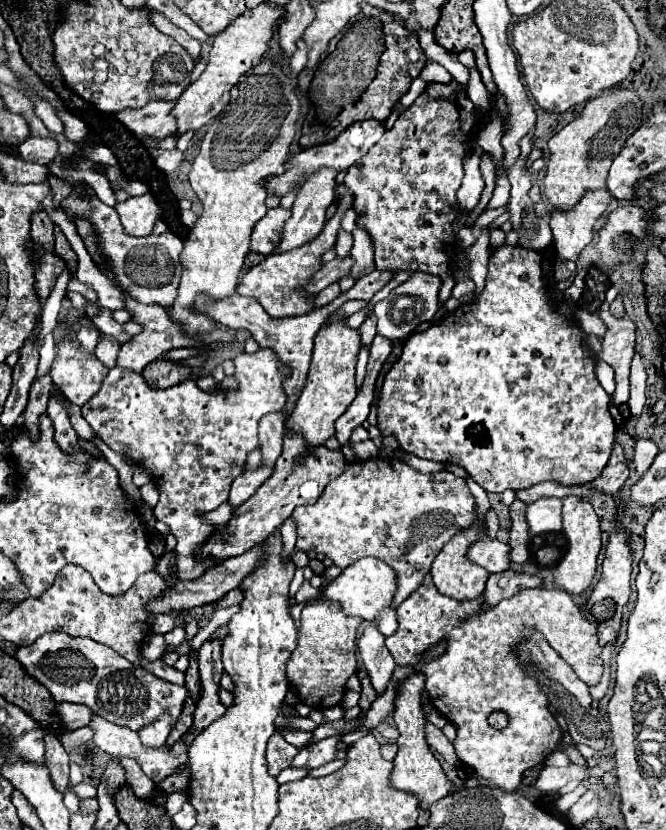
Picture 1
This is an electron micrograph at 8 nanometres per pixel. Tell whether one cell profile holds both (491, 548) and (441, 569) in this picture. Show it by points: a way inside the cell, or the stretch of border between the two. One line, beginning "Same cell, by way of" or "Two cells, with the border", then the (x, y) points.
Two cells, with the border (485, 525), (480, 534), (480, 539), (474, 540), (474, 543), (469, 545), (466, 556), (473, 563), (487, 569), (490, 574)

